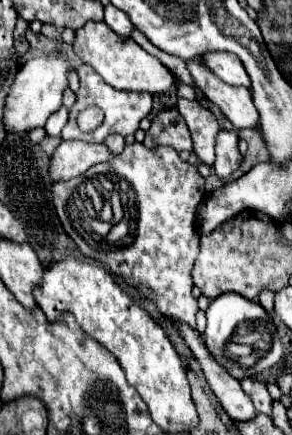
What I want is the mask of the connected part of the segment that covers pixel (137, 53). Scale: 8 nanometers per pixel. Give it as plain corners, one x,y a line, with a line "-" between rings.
89,21
81,29
77,29
73,49
81,57
83,63
91,65
103,77
103,81
107,81
107,85
111,85
115,89
143,91
143,93
149,93
149,95
157,95
157,93
165,93
175,83
173,73
157,57
149,55
131,37
119,37
105,23

